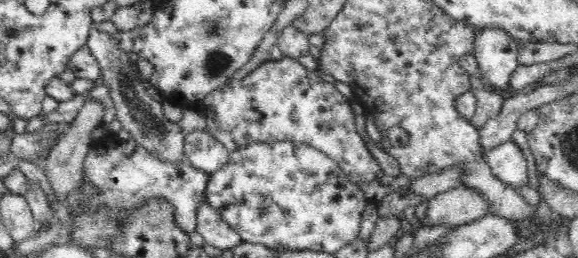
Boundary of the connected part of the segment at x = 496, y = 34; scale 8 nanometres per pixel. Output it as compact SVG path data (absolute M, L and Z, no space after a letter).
M500 28L480 29L472 53L485 86L497 93L509 90L510 78L519 66L515 39Z

